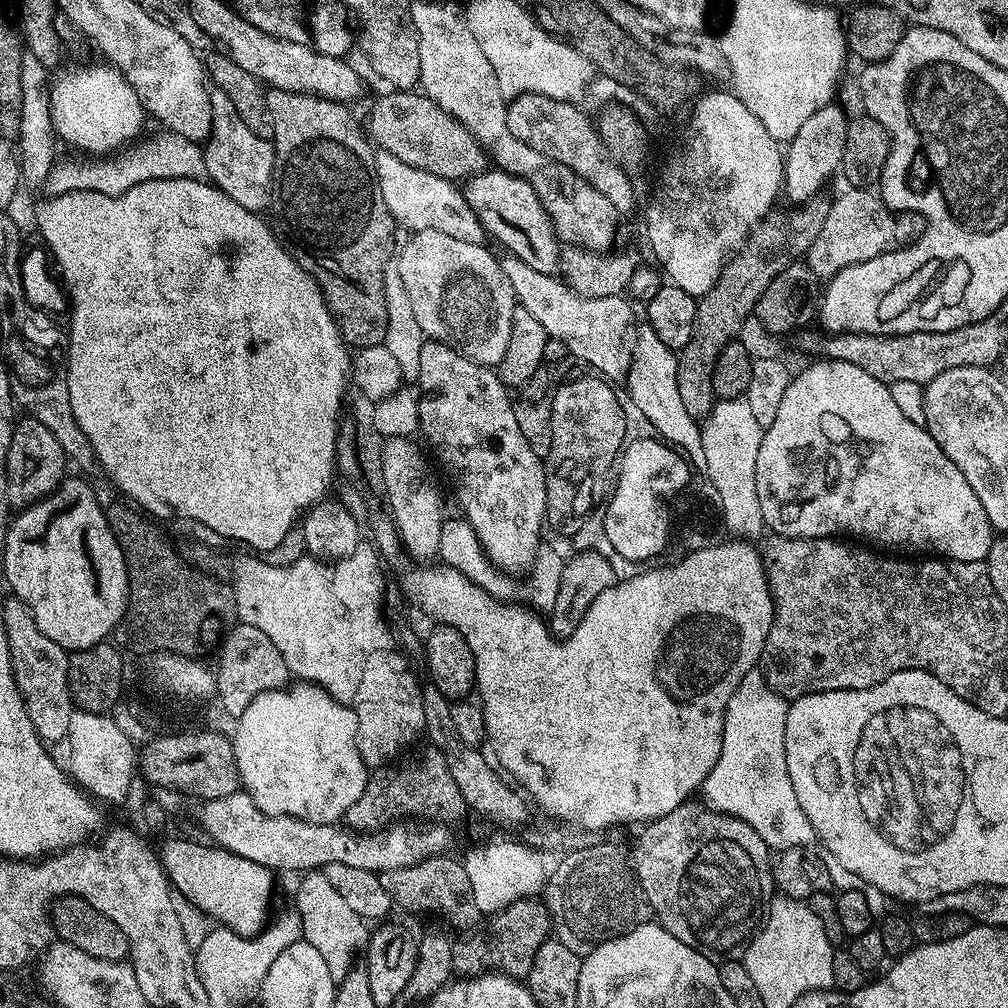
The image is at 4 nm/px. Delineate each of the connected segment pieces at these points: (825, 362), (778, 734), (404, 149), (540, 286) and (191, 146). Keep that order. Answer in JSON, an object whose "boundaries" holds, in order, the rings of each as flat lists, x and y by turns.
{"boundaries":[[[827,358,817,359,817,364,812,364,809,368,804,368,800,373,793,375,789,379,786,386,786,394,782,394,782,402,778,406,778,415,774,417,774,422,770,422,770,426,764,429,764,437,758,446,758,462,756,463,756,489,758,490,758,506,762,506,762,518,765,525,777,536,789,536,790,538,810,538,811,540,822,540,825,538,852,538,848,536,857,536,860,540,869,540,872,544,877,544,880,550,892,550,888,548,897,548,897,553,912,554,908,552,924,552,920,554,931,554,936,558,946,560,957,560,965,564,966,562,978,562,979,560,987,561,988,551,994,539,994,529,990,518,986,518,986,510,982,510,982,502,978,502,978,494,974,494,974,490,970,490,970,482,966,482,966,478,962,478,962,470,958,470,958,466,954,466,954,462,950,462,950,458,946,458,946,454,938,446,938,442,934,442,934,438,929,434,928,429,923,423,911,420,909,413,905,407,894,402,893,395,889,385,878,382,878,378,874,378,870,374,866,374,866,370,861,370,859,366,850,366,850,362,842,362,841,360,829,360]],[[749,674,746,678,742,678,742,682,738,682,738,690,734,690,734,694,728,703,728,709,724,715,724,741,722,742,722,754,718,758,718,762,714,762,714,770,710,770,708,776,703,782,702,793,703,799,707,801,711,807,719,812,725,812,728,816,736,816,742,822,746,822,754,831,762,838,762,842,768,844,769,849,783,850,786,848,799,848,807,845,808,839,813,839,814,833,810,822,806,818,806,814,802,810,802,806,798,806,798,798,794,794,794,786,790,782,790,774,786,770,786,714,788,713,789,701,779,696,777,692,769,689,768,680,763,674]],[[388,90,388,93,377,102,368,116,366,136,379,151,394,154,406,166,414,166,418,170,426,170,430,174,438,174,438,178,453,182,467,181,468,177,475,176,486,168,485,151,476,139,452,116,441,110,429,96,420,90]],[[511,254,505,257,502,260,504,276,510,278,510,286,514,286,517,305,530,310,530,315,537,322,542,322,549,337,563,342,571,355,573,352,578,359,585,360,592,367,589,369,595,370,609,381,623,381,632,369,634,327,632,328,631,306,633,305,623,295,606,298,580,297,564,283,563,279,534,270,526,266,526,262]],[[160,130,160,133,139,142,111,154,78,152,76,156,61,157,55,161,48,176,49,191,58,194,86,189,88,192,116,197,146,181,204,180,208,175,205,149,195,140]]]}

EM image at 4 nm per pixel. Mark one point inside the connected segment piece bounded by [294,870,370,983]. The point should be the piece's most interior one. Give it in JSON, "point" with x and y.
{"point":[329,925]}

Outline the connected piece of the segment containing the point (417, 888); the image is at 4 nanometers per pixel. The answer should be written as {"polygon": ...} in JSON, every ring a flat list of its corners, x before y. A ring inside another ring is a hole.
{"polygon":[[448,854,431,856,429,860,424,860,416,864,413,868,399,868,389,872,379,873,382,882,382,890,390,894,393,905,397,909,405,908,408,912,437,912,444,920,449,920,454,927,460,928,463,924,468,924,478,916,476,905,472,903,472,891,470,890,470,878,466,878,466,870,459,859,451,860]]}

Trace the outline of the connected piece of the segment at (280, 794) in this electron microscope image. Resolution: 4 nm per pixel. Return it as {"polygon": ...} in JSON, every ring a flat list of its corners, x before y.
{"polygon":[[296,682,296,685,294,684,283,688,276,688,272,692,263,692,258,698,254,698,246,710,237,717,235,723,237,724,236,730,234,734,232,733,231,739,232,748,235,751,236,769,239,771,243,789,251,794,255,804,268,816,293,816,311,824,335,824,347,814,350,806,354,806,354,802,358,802,358,798,362,798,364,787,368,785,370,775,362,754,358,750,358,742,356,741,356,735,358,734,356,710,355,707,349,705,347,708,347,703,344,700,335,700,327,688,323,688,318,684,313,682]]}

